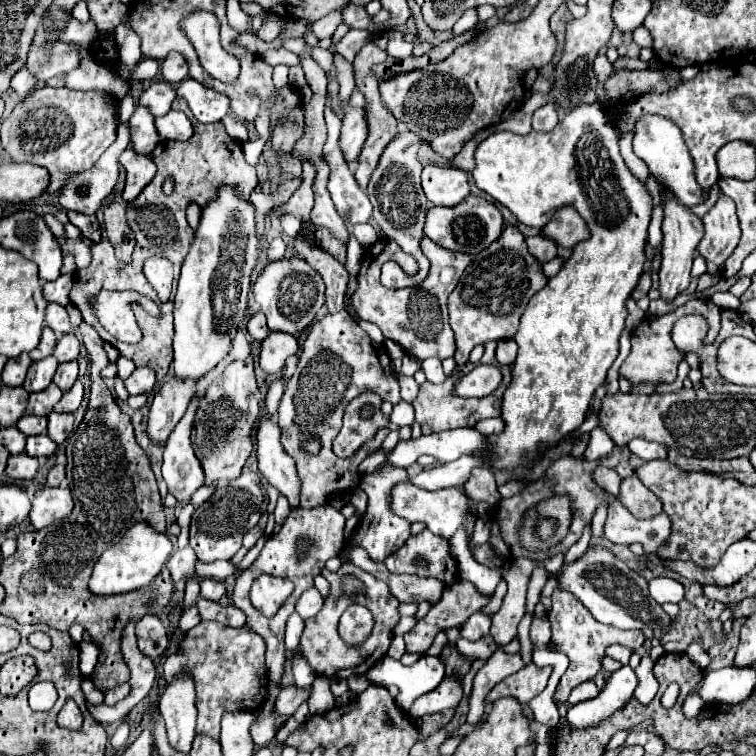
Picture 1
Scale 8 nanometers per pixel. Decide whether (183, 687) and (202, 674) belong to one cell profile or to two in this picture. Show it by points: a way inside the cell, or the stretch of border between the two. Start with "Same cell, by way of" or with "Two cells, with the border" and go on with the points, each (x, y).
Two cells, with the border (163, 684), (174, 682), (174, 679), (177, 679), (182, 673), (189, 673), (191, 675), (196, 692), (196, 709), (198, 712), (196, 735)

